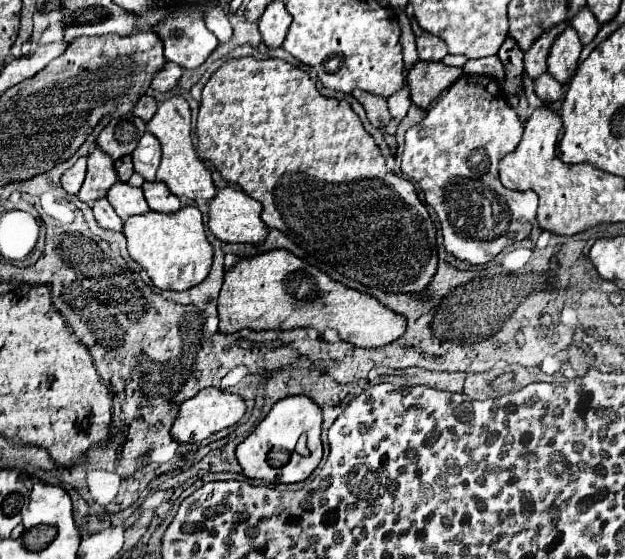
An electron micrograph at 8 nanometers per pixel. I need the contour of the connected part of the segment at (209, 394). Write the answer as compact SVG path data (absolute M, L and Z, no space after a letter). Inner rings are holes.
M207 387L207 389L201 389L195 397L181 403L179 415L171 427L171 435L179 443L199 443L209 435L235 425L243 417L243 413L245 413L245 401L239 395L225 393L217 387Z

